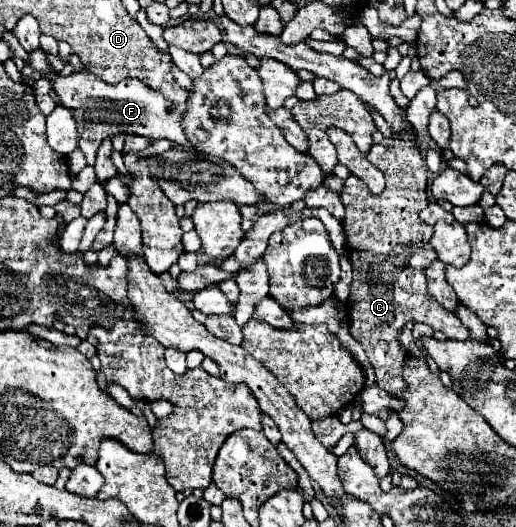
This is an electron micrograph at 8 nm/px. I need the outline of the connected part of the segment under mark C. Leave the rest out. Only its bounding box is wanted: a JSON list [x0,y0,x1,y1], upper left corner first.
[340,139,470,395]

